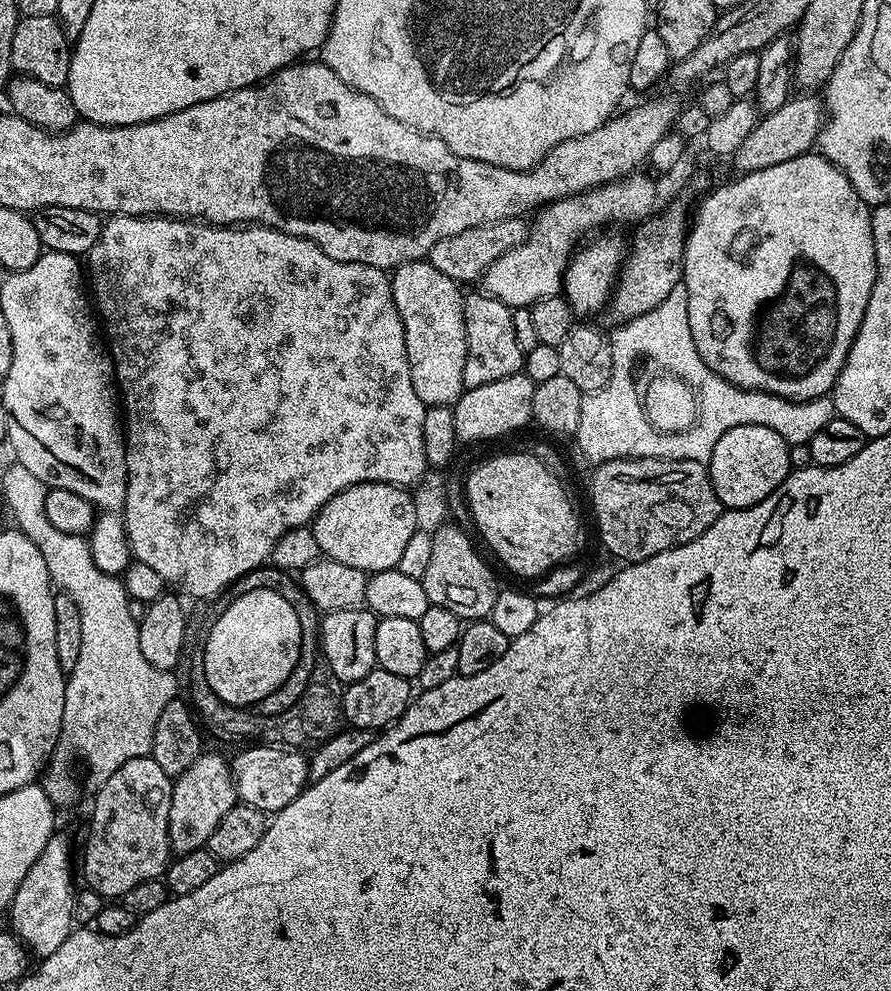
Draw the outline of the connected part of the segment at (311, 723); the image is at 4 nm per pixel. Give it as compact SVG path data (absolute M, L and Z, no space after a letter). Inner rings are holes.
M189 626L184 631L184 645L180 651L174 675L177 685L182 689L193 713L198 717L199 723L203 725L206 732L206 727L208 727L210 735L217 736L220 740L240 740L245 736L248 739L245 741L256 746L304 750L307 749L307 744L315 746L342 731L342 725L345 723L345 685L341 684L339 678L324 666L317 667L316 671L312 673L302 698L298 698L298 702L294 702L294 706L290 706L290 710L273 716L253 714L253 716L248 716L244 720L245 713L241 709L235 708L233 704L222 703L218 694L214 694L214 690L210 690L210 686L206 682L206 670L204 669L205 639L205 633L203 631L195 632L195 627Z

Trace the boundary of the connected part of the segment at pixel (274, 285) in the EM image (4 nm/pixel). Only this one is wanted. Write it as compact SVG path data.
M113 215L103 221L100 229L98 242L86 254L86 272L92 275L90 280L90 292L94 297L94 308L98 313L99 323L102 325L103 335L106 337L106 348L112 358L112 367L116 373L118 396L122 401L122 416L126 421L124 433L124 453L126 454L126 466L128 467L128 489L126 490L126 502L124 503L124 532L128 536L128 547L131 555L137 560L146 562L157 574L162 574L165 585L172 584L185 597L197 596L204 600L207 596L216 596L227 584L243 578L247 572L252 572L260 563L271 557L274 546L282 534L286 534L295 528L303 528L311 525L316 515L342 490L346 490L355 484L362 482L382 482L383 484L398 484L401 486L415 486L429 471L428 459L426 458L426 446L422 442L422 418L424 417L425 404L418 394L414 394L414 382L410 378L410 362L406 354L406 338L402 318L394 306L394 294L389 273L383 268L355 264L354 262L338 262L330 258L330 254L323 252L320 247L301 236L292 236L288 232L279 232L273 228L263 226L217 226L207 222L197 222L193 219L182 220L166 216L121 216Z

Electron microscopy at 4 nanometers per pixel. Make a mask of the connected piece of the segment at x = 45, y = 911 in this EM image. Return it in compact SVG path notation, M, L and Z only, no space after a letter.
M57 830L38 854L38 862L26 870L26 878L22 878L22 886L18 886L6 913L7 919L12 919L11 931L33 957L54 954L62 942L69 940L74 931L77 891L77 885L72 885L72 844L63 830Z

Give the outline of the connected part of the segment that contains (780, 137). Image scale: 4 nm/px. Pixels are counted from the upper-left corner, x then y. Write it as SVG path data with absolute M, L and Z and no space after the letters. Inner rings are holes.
M816 94L796 95L778 106L778 110L757 119L756 128L750 130L746 142L742 142L742 146L738 146L738 150L730 157L730 163L737 168L737 173L766 170L766 166L778 166L781 162L790 162L790 158L809 155L817 147L820 128L826 119L821 97Z

